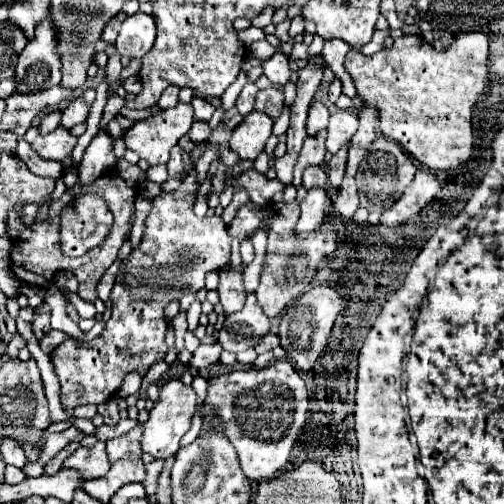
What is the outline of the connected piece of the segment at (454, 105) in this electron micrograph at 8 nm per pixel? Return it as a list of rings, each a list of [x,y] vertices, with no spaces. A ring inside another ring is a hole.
[[[481,31],[461,33],[457,41],[445,51],[435,51],[419,35],[397,37],[391,49],[381,49],[373,55],[363,55],[351,49],[345,57],[345,69],[353,79],[357,95],[371,105],[379,107],[379,129],[389,139],[403,145],[421,165],[431,169],[457,169],[469,161],[473,153],[473,105],[487,85],[487,45],[489,39]]]

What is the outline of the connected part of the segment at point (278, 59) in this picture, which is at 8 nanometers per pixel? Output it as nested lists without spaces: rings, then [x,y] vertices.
[[[275,53],[269,61],[263,63],[263,71],[265,71],[265,75],[269,77],[271,83],[285,85],[289,81],[289,77],[291,77],[291,69],[289,69],[289,63],[287,63],[287,55]]]

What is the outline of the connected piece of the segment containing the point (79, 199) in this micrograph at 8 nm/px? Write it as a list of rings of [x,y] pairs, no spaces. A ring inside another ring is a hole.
[[[81,193],[77,195],[61,213],[59,213],[59,237],[61,237],[61,251],[67,253],[67,257],[79,257],[81,253],[87,253],[91,247],[105,241],[109,229],[113,225],[113,215],[109,213],[105,201],[101,195],[93,193]]]

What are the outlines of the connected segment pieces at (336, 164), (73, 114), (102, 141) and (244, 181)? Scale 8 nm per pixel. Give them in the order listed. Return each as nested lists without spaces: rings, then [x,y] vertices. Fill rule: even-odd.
[[[347,147],[339,149],[331,161],[329,161],[329,183],[333,189],[339,189],[345,173],[345,163],[347,163]]]
[[[93,89],[85,91],[81,97],[73,99],[73,101],[63,109],[61,125],[63,125],[65,129],[71,129],[73,125],[87,121],[87,115],[89,115],[89,109],[91,109],[91,103],[93,103],[93,101],[95,101],[95,91],[93,91]]]
[[[101,129],[85,149],[85,155],[79,165],[79,181],[81,183],[95,181],[109,167],[115,167],[115,163],[117,157],[113,153],[113,139],[107,133],[107,129]]]
[[[249,169],[242,173],[239,177],[232,180],[232,186],[235,191],[244,188],[250,196],[250,200],[258,205],[270,202],[273,196],[284,189],[277,178],[268,179],[264,174],[258,173],[254,169]]]

